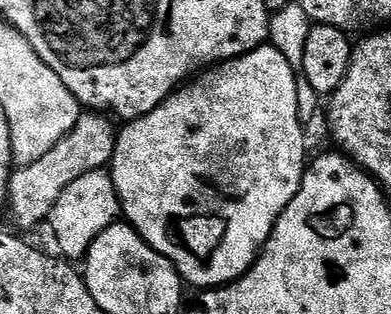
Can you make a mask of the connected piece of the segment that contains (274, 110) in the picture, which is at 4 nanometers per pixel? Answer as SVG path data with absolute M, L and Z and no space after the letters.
M270 44L260 46L258 50L252 50L250 54L234 58L231 62L206 69L201 77L193 80L198 80L198 82L190 81L174 90L168 98L163 100L163 104L159 104L159 108L147 112L142 118L126 121L120 127L111 163L111 175L114 188L117 189L118 200L121 202L124 221L133 226L155 252L166 257L190 287L193 285L201 286L200 288L216 288L228 286L229 283L237 281L248 272L249 267L256 262L261 247L271 236L279 216L299 192L301 181L307 169L307 157L305 158L306 127L299 116L298 71L293 69L293 65L288 62L282 52Z

